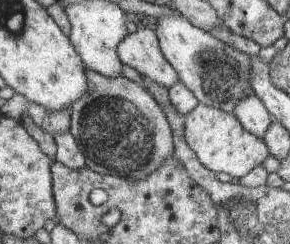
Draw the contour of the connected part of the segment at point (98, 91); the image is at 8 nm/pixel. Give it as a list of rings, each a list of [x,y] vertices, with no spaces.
[[[86,68],[85,74],[88,76],[89,89],[70,104],[70,131],[78,141],[82,156],[87,158],[87,166],[102,174],[108,170],[135,180],[144,180],[175,154],[173,132],[163,106],[150,91],[126,76],[107,77],[90,68]]]

